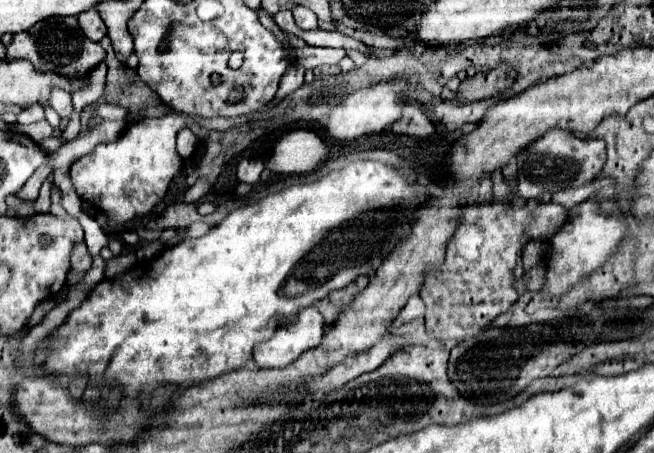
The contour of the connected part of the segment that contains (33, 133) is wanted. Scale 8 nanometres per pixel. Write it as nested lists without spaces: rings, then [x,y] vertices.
[[[40,120],[40,122],[28,124],[28,126],[20,126],[20,124],[18,124],[18,130],[20,130],[22,134],[30,136],[30,138],[36,140],[36,142],[42,142],[42,140],[54,136],[54,128],[52,128],[46,120]]]

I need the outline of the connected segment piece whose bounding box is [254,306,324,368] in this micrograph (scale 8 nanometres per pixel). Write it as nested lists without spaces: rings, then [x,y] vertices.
[[[302,308],[296,318],[284,320],[270,340],[254,348],[254,362],[258,368],[284,368],[292,364],[302,352],[316,348],[322,336],[324,318],[318,308]]]

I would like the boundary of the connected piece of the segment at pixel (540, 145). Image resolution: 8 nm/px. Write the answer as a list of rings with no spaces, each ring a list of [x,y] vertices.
[[[550,130],[544,138],[530,144],[518,156],[518,190],[522,198],[538,198],[542,194],[554,194],[560,188],[580,188],[592,182],[606,164],[606,142],[604,140],[580,140],[566,130]]]

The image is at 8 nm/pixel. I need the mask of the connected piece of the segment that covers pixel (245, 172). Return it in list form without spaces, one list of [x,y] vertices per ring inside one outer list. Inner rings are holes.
[[[244,158],[244,160],[238,164],[236,178],[238,178],[240,182],[246,182],[246,184],[256,184],[256,182],[260,180],[262,168],[264,168],[264,164],[262,164],[260,160],[248,160],[248,158]]]

